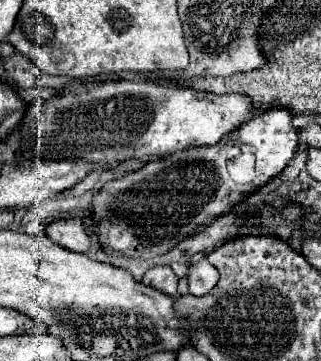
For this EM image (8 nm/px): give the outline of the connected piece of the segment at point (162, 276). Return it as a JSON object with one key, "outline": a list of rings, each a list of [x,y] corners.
{"outline":[[[154,266],[154,268],[150,268],[150,270],[144,274],[142,284],[152,286],[152,288],[156,288],[156,290],[160,290],[160,292],[166,292],[166,294],[170,294],[172,298],[178,296],[178,290],[176,290],[176,286],[178,286],[178,276],[172,272],[170,266]]]}

